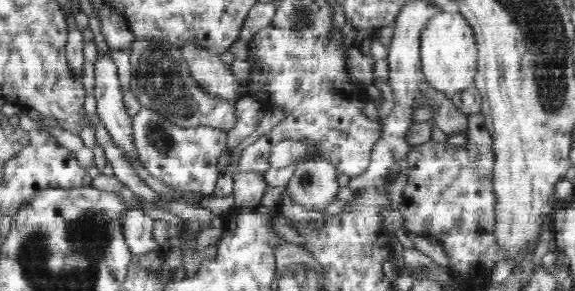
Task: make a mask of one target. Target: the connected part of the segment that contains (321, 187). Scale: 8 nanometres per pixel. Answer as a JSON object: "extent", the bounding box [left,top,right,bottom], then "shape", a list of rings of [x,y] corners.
{"extent":[287,158,338,211],"shape":[[[308,158],[294,169],[287,192],[292,200],[305,210],[321,211],[337,199],[338,174],[331,162],[324,161],[323,158]]]}

